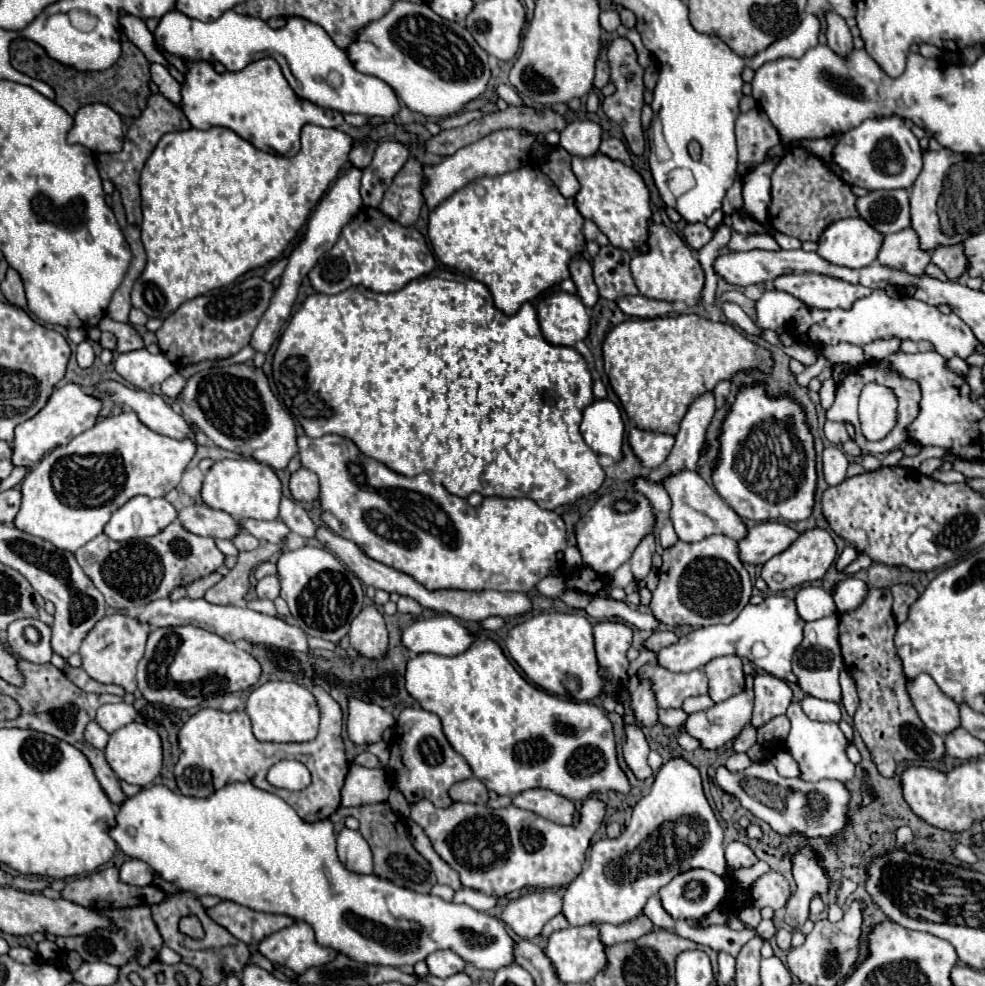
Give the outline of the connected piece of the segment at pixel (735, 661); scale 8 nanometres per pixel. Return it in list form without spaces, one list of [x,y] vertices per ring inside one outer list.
[[[716,657],[704,667],[708,677],[708,695],[714,703],[720,703],[732,695],[744,691],[744,673],[740,657]]]

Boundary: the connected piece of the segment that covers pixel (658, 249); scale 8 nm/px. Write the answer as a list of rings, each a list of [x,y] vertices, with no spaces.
[[[650,219],[648,223],[648,251],[632,251],[630,271],[636,281],[640,295],[662,301],[684,301],[686,305],[696,305],[700,301],[700,291],[704,287],[704,271],[694,255],[694,251],[680,239],[676,231],[664,227]]]

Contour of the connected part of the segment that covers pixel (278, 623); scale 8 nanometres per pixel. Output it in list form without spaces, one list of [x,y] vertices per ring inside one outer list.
[[[184,597],[180,601],[170,601],[170,599],[158,599],[152,601],[144,607],[144,611],[138,615],[140,621],[148,621],[152,627],[174,627],[174,625],[196,625],[206,631],[212,631],[220,635],[226,641],[246,641],[250,645],[260,645],[268,643],[274,647],[286,647],[292,651],[308,653],[308,635],[296,627],[290,625],[278,617],[270,617],[258,611],[252,611],[248,607],[236,607],[236,605],[212,605],[204,599],[190,599]]]

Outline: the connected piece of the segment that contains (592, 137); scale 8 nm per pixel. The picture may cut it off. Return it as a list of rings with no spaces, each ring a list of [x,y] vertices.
[[[590,119],[574,121],[560,133],[560,145],[570,155],[590,157],[598,153],[600,143],[602,143],[602,127]]]

